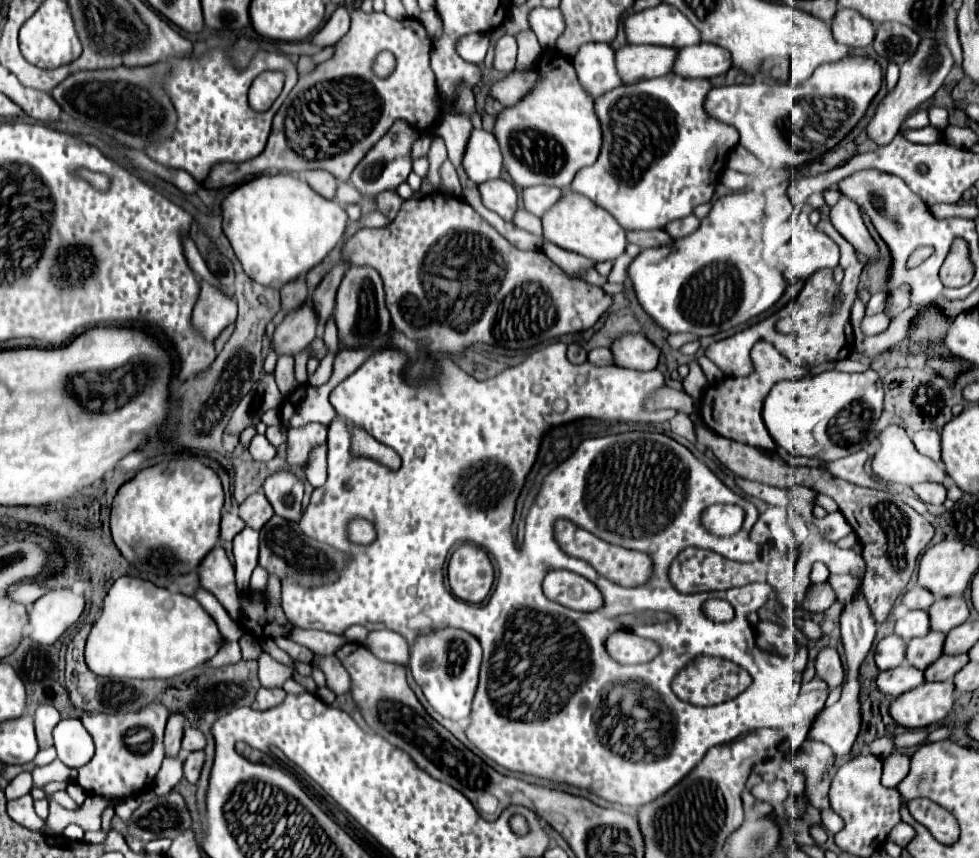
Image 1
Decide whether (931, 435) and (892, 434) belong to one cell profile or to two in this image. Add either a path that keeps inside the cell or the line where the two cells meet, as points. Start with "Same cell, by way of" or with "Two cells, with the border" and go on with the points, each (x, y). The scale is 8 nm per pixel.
Two cells, with the border (912, 433), (911, 437), (918, 452), (931, 458), (934, 462), (942, 463)

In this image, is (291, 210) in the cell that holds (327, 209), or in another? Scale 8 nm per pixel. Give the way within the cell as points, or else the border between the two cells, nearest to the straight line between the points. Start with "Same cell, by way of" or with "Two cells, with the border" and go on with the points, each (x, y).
Same cell, by way of (309, 211)

